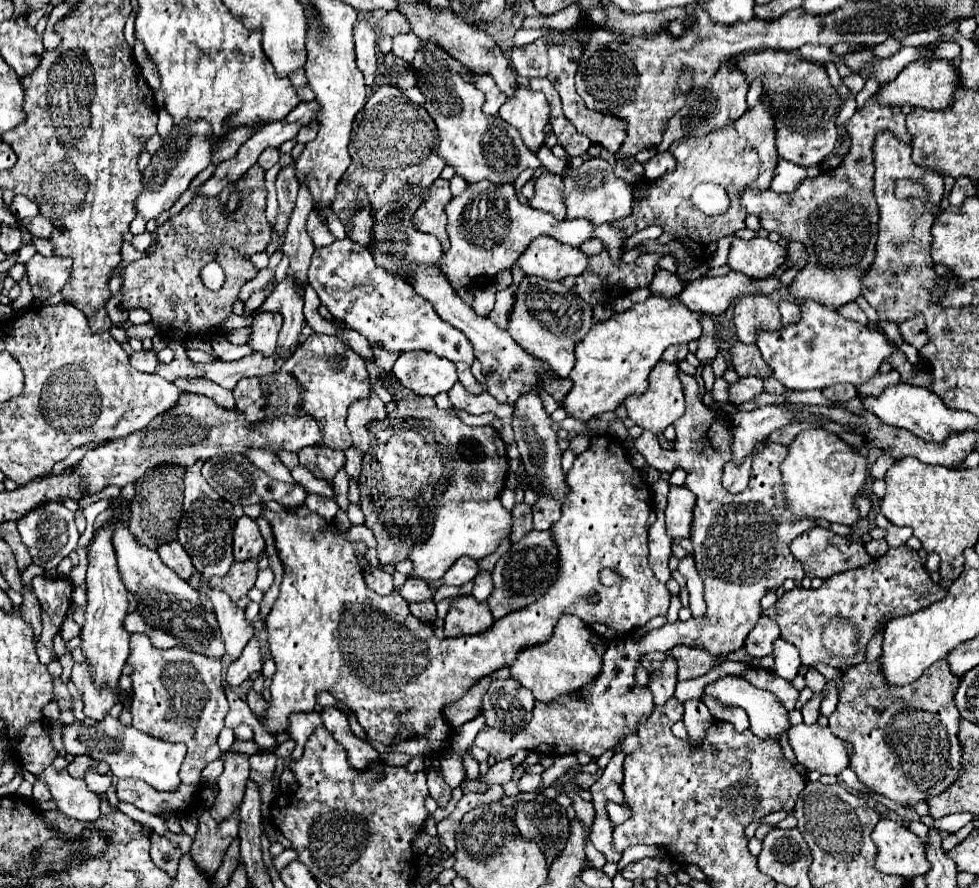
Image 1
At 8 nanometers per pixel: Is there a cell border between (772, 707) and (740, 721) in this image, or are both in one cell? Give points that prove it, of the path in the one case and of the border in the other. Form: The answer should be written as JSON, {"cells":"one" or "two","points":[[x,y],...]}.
{"cells":"two","points":[[704,693],[716,697],[717,701],[722,702],[722,704],[728,706],[737,706],[738,708],[744,710],[744,712],[748,715],[750,728]]}

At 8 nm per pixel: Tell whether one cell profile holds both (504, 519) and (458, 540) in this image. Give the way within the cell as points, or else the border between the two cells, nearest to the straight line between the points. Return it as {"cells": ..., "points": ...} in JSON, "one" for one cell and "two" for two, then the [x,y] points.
{"cells":"one","points":[[481,529]]}

